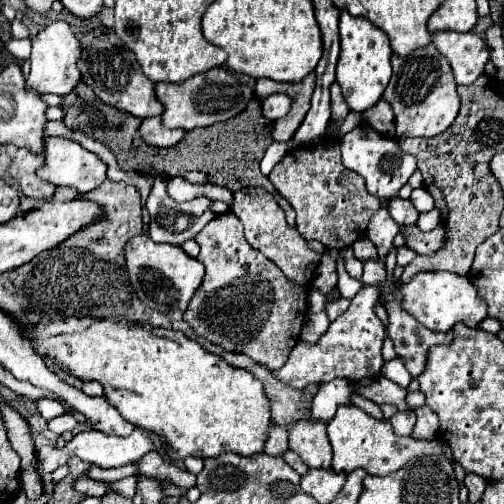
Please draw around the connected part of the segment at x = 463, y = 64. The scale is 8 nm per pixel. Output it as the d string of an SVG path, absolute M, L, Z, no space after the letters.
M437 32L433 44L451 62L457 84L475 82L489 62L487 42L473 32Z

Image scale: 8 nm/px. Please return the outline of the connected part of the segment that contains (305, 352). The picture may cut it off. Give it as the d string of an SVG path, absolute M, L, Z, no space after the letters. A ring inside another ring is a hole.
M363 286L357 296L351 300L349 310L345 310L337 320L333 320L327 328L327 332L315 342L307 344L301 342L295 344L287 364L275 372L275 376L291 386L291 388L305 388L313 382L331 382L335 378L345 378L357 384L363 378L377 378L381 374L383 366L383 340L385 340L385 328L383 322L375 314L375 302L379 300L379 290L375 286Z

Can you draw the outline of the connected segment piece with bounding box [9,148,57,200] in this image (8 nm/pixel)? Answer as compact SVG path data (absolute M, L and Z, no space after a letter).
M19 148L17 154L13 156L13 164L9 168L9 176L13 180L17 180L19 184L19 190L29 196L29 198L43 198L43 200L53 200L55 196L55 186L49 184L49 182L43 182L39 176L37 176L37 170L39 166L43 166L45 160L43 156L39 154L33 154L31 150L27 148Z

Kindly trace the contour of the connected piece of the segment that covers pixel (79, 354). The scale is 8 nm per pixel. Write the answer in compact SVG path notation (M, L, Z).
M57 312L39 320L39 324L21 326L21 332L31 340L39 356L51 358L73 378L99 382L107 402L113 404L127 422L157 432L165 440L171 460L187 456L211 458L221 452L251 456L263 450L271 428L269 400L263 392L263 384L247 370L233 368L221 356L207 352L197 340L189 340L183 332L155 328L151 324L131 324L127 320L107 322L95 320L95 316L59 316Z

